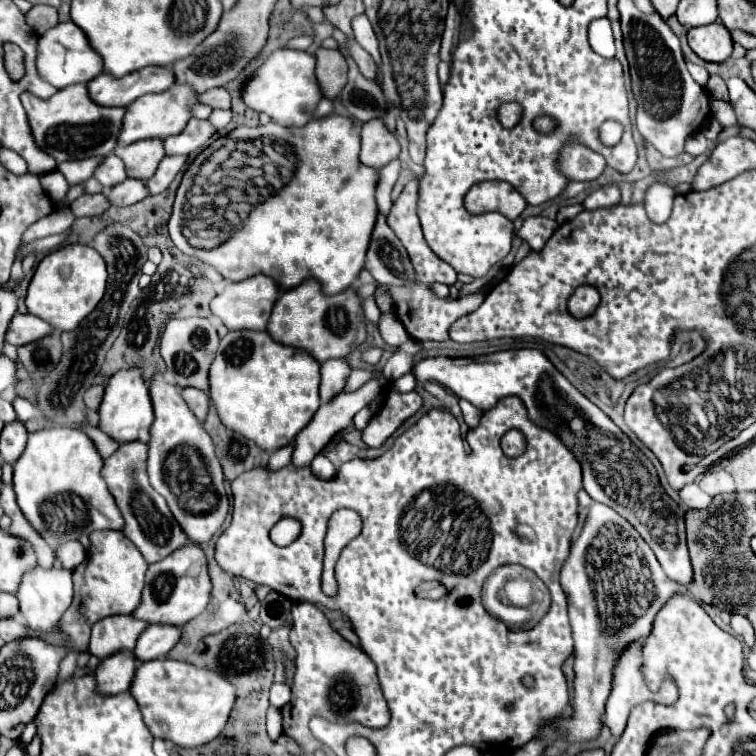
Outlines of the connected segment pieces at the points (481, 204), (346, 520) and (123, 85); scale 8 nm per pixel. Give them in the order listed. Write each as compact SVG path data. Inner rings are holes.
M482 182L468 190L464 206L470 214L502 212L508 220L516 220L528 206L524 198L506 182Z
M348 508L336 510L328 520L328 534L326 534L326 540L324 540L326 556L324 556L323 562L322 592L330 598L334 598L336 592L338 592L334 566L340 558L340 552L348 542L352 542L360 534L360 530L362 530L360 516L354 510L348 510ZM324 582L332 582L332 584L324 584Z
M146 66L146 70L136 70L134 74L126 74L126 78L114 78L112 74L102 72L92 82L88 82L88 88L90 88L92 100L100 102L102 106L130 106L136 98L150 92L164 92L172 84L174 84L174 72L170 68Z

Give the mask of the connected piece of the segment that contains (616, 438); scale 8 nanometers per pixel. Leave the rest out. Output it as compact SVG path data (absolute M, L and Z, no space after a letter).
M522 348L522 350L496 352L496 354L492 354L492 358L488 358L488 356L478 356L478 358L444 358L444 356L424 358L414 366L414 374L416 374L418 382L426 382L426 380L440 382L442 386L450 388L458 398L468 400L478 410L490 410L492 406L496 406L496 402L500 398L520 396L528 408L530 420L542 428L556 432L562 438L562 442L576 454L576 458L582 464L582 472L584 472L584 490L590 494L590 498L600 502L600 504L614 508L620 516L624 516L640 532L640 536L648 542L648 546L656 554L658 562L662 564L662 568L670 580L676 580L678 584L684 584L684 586L692 582L692 564L690 564L688 548L686 548L684 510L664 492L652 462L632 444L632 440L596 404L592 404L584 394L580 394L580 390L576 390L554 368L554 364L548 360L548 356L544 352L540 352L536 348Z

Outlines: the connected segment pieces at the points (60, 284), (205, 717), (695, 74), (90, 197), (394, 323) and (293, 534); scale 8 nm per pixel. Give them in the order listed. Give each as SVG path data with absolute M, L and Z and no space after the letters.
M68 244L52 254L48 254L38 266L30 280L26 294L26 308L30 314L42 318L56 330L74 330L86 314L102 300L106 290L106 264L104 258L90 246Z
M156 658L138 664L130 692L136 698L144 724L150 728L152 736L184 748L214 740L222 732L236 702L236 688L230 680L212 670L202 670L172 658Z
M686 60L686 65L688 71L690 72L692 78L703 88L706 88L709 74L706 69L702 66L696 65L688 60Z
M84 194L78 200L74 200L74 216L86 216L84 212L96 212L96 214L104 214L110 208L110 202L106 198L106 194Z
M388 312L388 314L382 314L380 316L378 330L380 330L384 342L390 344L390 346L394 346L394 348L400 346L400 344L404 344L410 338L410 334L406 332L404 324L398 322L398 318L396 318L394 312Z
M282 518L270 530L270 540L276 546L288 546L288 544L294 542L294 538L298 538L298 532L300 532L300 522L298 520L294 520L294 518Z

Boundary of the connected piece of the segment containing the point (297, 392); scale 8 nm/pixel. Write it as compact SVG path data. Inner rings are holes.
M230 330L216 352L210 366L210 398L218 408L222 424L248 440L254 440L264 450L278 450L294 442L296 434L310 422L314 412L320 408L320 362L312 358L310 352L294 346L276 342L266 330Z

